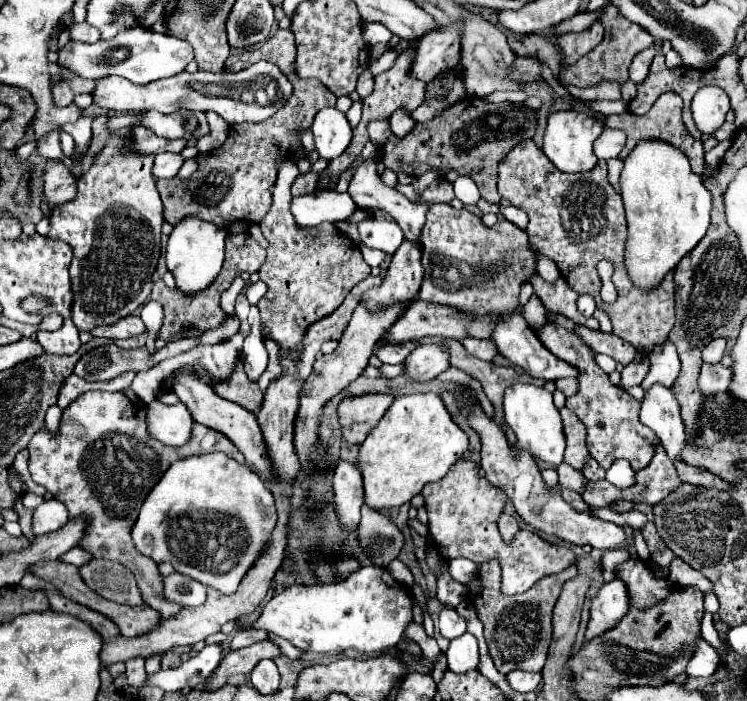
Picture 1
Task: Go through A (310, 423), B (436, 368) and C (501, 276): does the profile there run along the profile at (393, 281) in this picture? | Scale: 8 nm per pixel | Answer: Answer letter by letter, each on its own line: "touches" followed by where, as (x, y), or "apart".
A: touches (383, 305)
B: apart
C: touches (423, 269)

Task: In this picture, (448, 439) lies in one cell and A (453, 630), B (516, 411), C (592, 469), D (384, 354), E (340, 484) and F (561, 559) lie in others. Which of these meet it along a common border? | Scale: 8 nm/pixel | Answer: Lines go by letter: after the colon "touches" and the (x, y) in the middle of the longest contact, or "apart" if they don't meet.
A: apart
B: apart
C: apart
D: apart
E: touches (362, 481)
F: touches (441, 477)

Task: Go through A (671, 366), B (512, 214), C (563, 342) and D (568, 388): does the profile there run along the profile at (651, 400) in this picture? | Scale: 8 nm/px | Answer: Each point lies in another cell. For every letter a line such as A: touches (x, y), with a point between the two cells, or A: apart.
A: touches (658, 383)
B: apart
C: touches (647, 426)
D: apart

